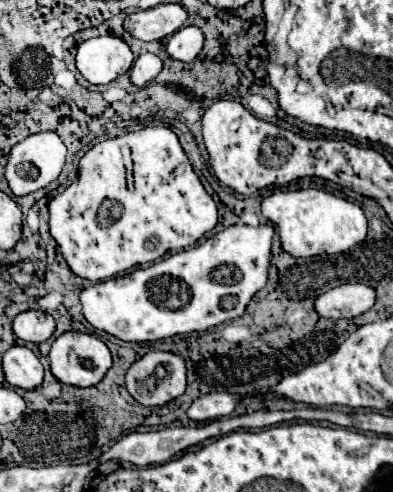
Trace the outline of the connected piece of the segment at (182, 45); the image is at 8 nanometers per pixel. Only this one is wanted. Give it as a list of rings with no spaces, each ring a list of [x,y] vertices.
[[[184,26],[166,42],[166,52],[182,62],[192,62],[204,48],[204,32],[198,26]]]

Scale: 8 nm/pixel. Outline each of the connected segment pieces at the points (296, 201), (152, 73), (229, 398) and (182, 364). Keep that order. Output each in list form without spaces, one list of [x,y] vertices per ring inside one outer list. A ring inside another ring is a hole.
[[[316,188],[274,192],[262,200],[262,214],[276,226],[280,240],[282,240],[282,248],[292,256],[302,256],[302,258],[320,256],[322,252],[326,252],[326,254],[346,252],[352,246],[356,246],[358,242],[362,242],[366,238],[366,230],[368,230],[366,214],[362,212],[362,208],[358,204],[352,204],[340,196],[334,196],[334,194],[324,192],[324,190],[316,190]]]
[[[146,52],[146,54],[142,54],[142,56],[134,62],[134,66],[132,66],[132,70],[130,70],[130,80],[132,80],[132,84],[136,84],[138,88],[142,88],[142,86],[146,86],[148,82],[152,82],[152,80],[160,74],[160,70],[162,70],[162,60],[160,60],[160,56],[158,56],[158,54],[152,54],[152,52]]]
[[[210,392],[192,402],[188,408],[188,418],[194,422],[218,420],[230,416],[236,406],[246,398],[246,394],[232,394],[232,392]]]
[[[154,350],[136,360],[126,372],[126,388],[132,398],[144,406],[164,406],[186,390],[186,360],[174,352]]]

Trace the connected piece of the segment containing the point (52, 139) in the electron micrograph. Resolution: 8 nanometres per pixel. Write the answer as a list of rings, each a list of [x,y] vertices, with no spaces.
[[[48,130],[48,132],[30,134],[22,142],[18,142],[10,150],[8,164],[6,164],[6,180],[8,180],[8,186],[14,192],[14,196],[26,196],[34,190],[48,186],[50,182],[54,182],[62,172],[64,158],[66,158],[66,146],[56,132]]]

